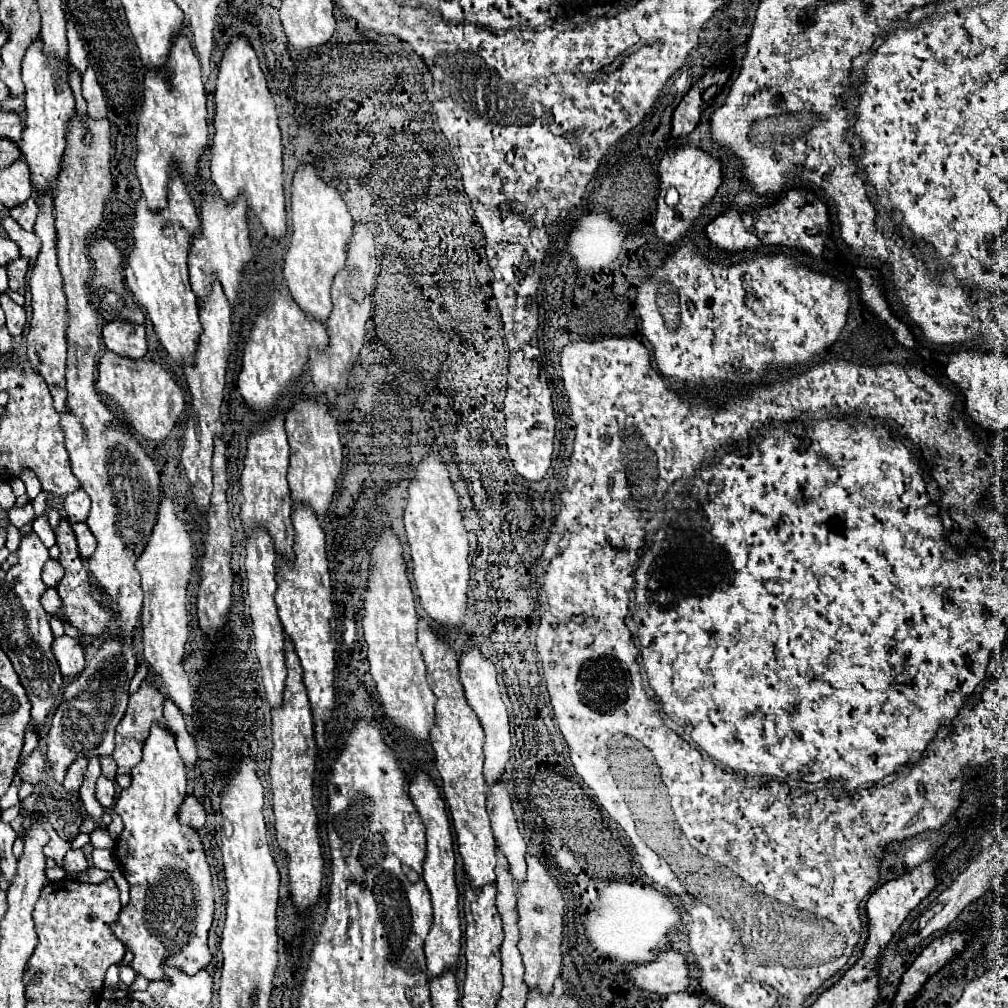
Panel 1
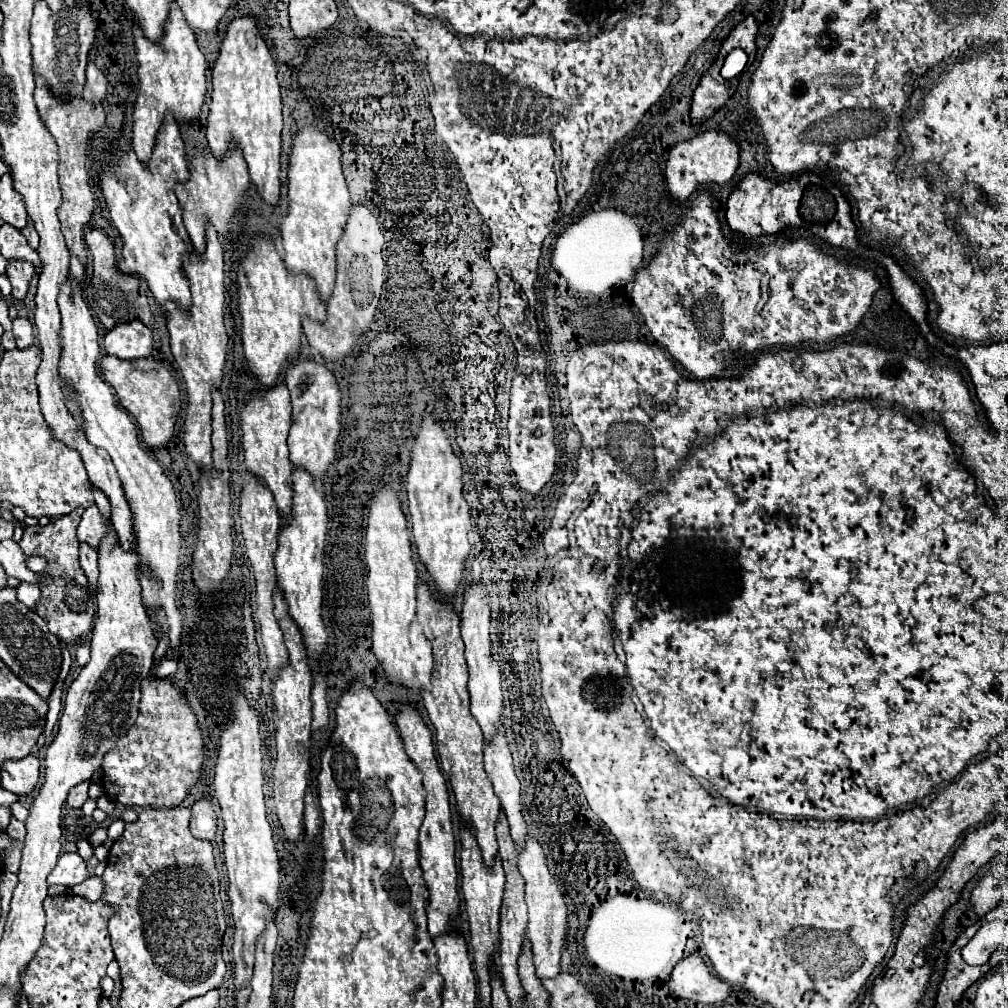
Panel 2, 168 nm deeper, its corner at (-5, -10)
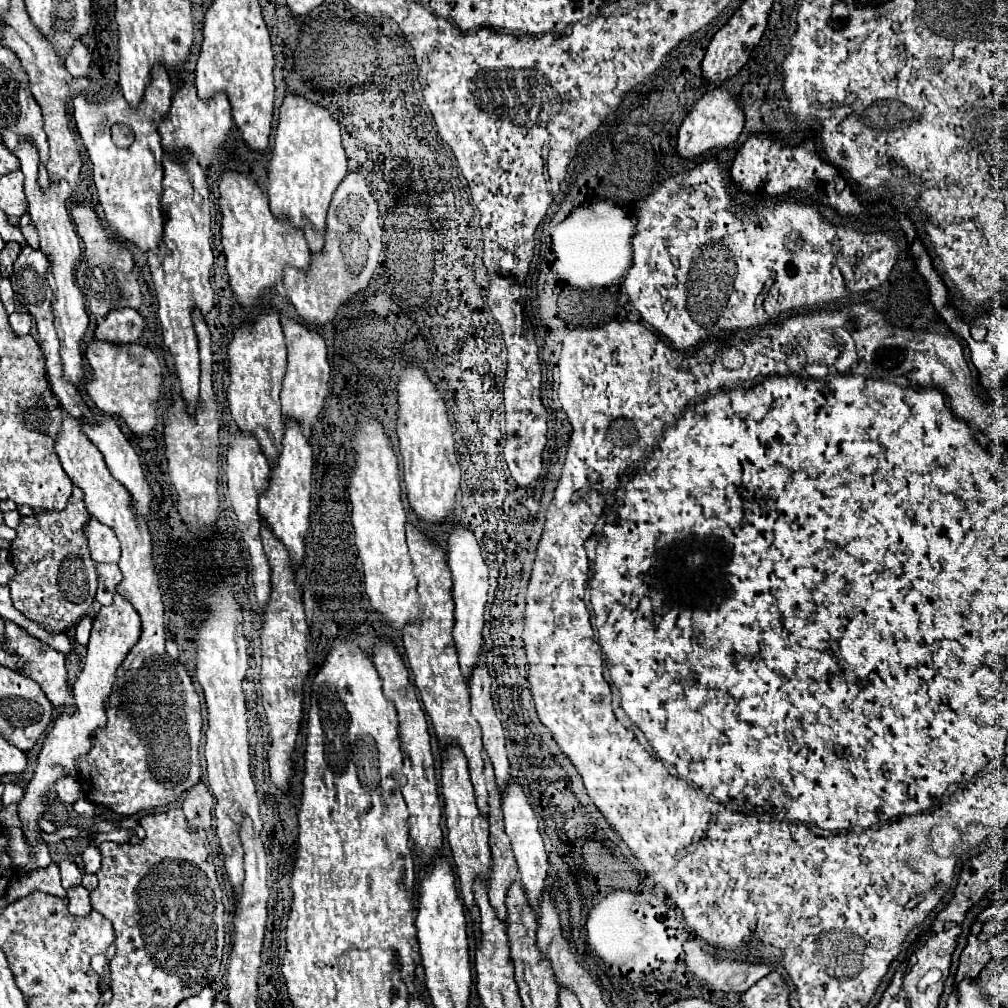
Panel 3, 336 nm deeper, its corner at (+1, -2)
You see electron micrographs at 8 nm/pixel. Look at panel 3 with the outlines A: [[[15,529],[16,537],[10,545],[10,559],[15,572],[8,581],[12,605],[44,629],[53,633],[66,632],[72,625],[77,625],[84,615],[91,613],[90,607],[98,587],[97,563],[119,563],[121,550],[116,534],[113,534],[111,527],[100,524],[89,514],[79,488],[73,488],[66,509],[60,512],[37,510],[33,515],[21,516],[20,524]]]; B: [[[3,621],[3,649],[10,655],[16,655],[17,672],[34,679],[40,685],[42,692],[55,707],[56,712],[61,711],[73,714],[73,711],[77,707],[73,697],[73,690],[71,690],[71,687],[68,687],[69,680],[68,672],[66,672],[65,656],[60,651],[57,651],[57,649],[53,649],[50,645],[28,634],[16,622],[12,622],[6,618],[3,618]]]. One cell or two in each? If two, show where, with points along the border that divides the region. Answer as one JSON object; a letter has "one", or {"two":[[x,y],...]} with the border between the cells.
{"A":{"two":[[91,516],[85,527],[85,535],[89,554],[96,563]]},"B":"one"}

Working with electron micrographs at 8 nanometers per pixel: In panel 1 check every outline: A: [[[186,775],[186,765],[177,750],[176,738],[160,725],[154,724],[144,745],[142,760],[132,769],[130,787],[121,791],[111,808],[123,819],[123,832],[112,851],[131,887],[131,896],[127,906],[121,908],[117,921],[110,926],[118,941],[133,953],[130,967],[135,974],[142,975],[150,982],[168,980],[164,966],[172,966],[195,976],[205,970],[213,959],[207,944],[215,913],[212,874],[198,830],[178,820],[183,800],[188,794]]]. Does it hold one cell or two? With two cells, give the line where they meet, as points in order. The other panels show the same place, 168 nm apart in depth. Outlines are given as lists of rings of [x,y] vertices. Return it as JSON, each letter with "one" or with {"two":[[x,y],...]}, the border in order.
{"A":"one"}

